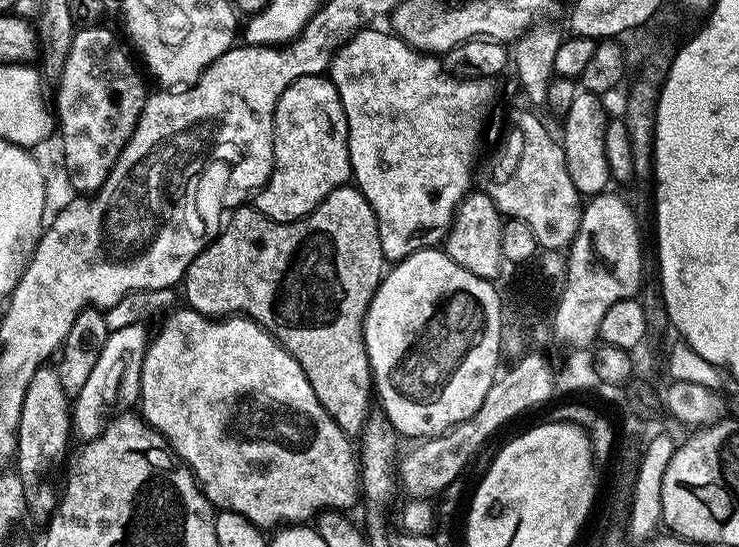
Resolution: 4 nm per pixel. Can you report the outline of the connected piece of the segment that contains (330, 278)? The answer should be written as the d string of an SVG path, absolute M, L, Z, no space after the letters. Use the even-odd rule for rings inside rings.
M355 186L336 188L313 210L309 216L303 216L289 224L274 222L266 218L255 208L255 206L241 206L227 217L226 223L221 227L220 235L210 241L202 251L190 262L182 281L182 296L186 299L187 307L193 308L195 312L201 312L203 316L213 318L227 318L233 314L243 314L249 320L255 320L275 336L283 348L293 356L302 366L306 378L310 378L310 386L314 386L314 394L318 394L318 402L338 422L338 426L349 438L359 437L368 422L368 417L374 408L374 381L372 379L372 368L368 365L368 355L364 349L364 316L368 312L368 304L372 295L376 292L386 271L386 261L382 254L382 242L378 238L378 222L370 202L366 202L360 189Z

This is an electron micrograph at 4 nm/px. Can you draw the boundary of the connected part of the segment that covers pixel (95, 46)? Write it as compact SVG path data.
M99 24L77 29L56 86L59 91L54 116L58 121L58 136L60 132L60 140L64 143L64 168L76 194L95 194L104 185L122 150L130 142L144 101L150 95L121 42L104 27Z

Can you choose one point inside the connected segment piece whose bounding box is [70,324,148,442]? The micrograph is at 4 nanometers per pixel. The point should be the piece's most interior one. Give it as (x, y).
(113, 388)

